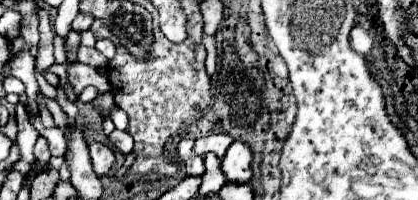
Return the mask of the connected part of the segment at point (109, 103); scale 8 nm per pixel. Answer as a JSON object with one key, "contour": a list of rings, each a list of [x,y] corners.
{"contour":[[[103,93],[103,95],[97,95],[97,97],[91,101],[91,105],[99,111],[99,115],[103,115],[103,113],[107,113],[115,103],[113,103],[111,93]]]}

